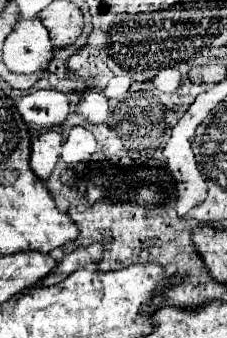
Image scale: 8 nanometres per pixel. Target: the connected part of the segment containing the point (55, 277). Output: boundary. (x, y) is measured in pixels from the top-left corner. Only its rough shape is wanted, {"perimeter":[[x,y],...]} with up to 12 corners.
{"perimeter":[[103,244],[81,246],[63,256],[39,286],[59,284],[71,272],[95,264]]}

